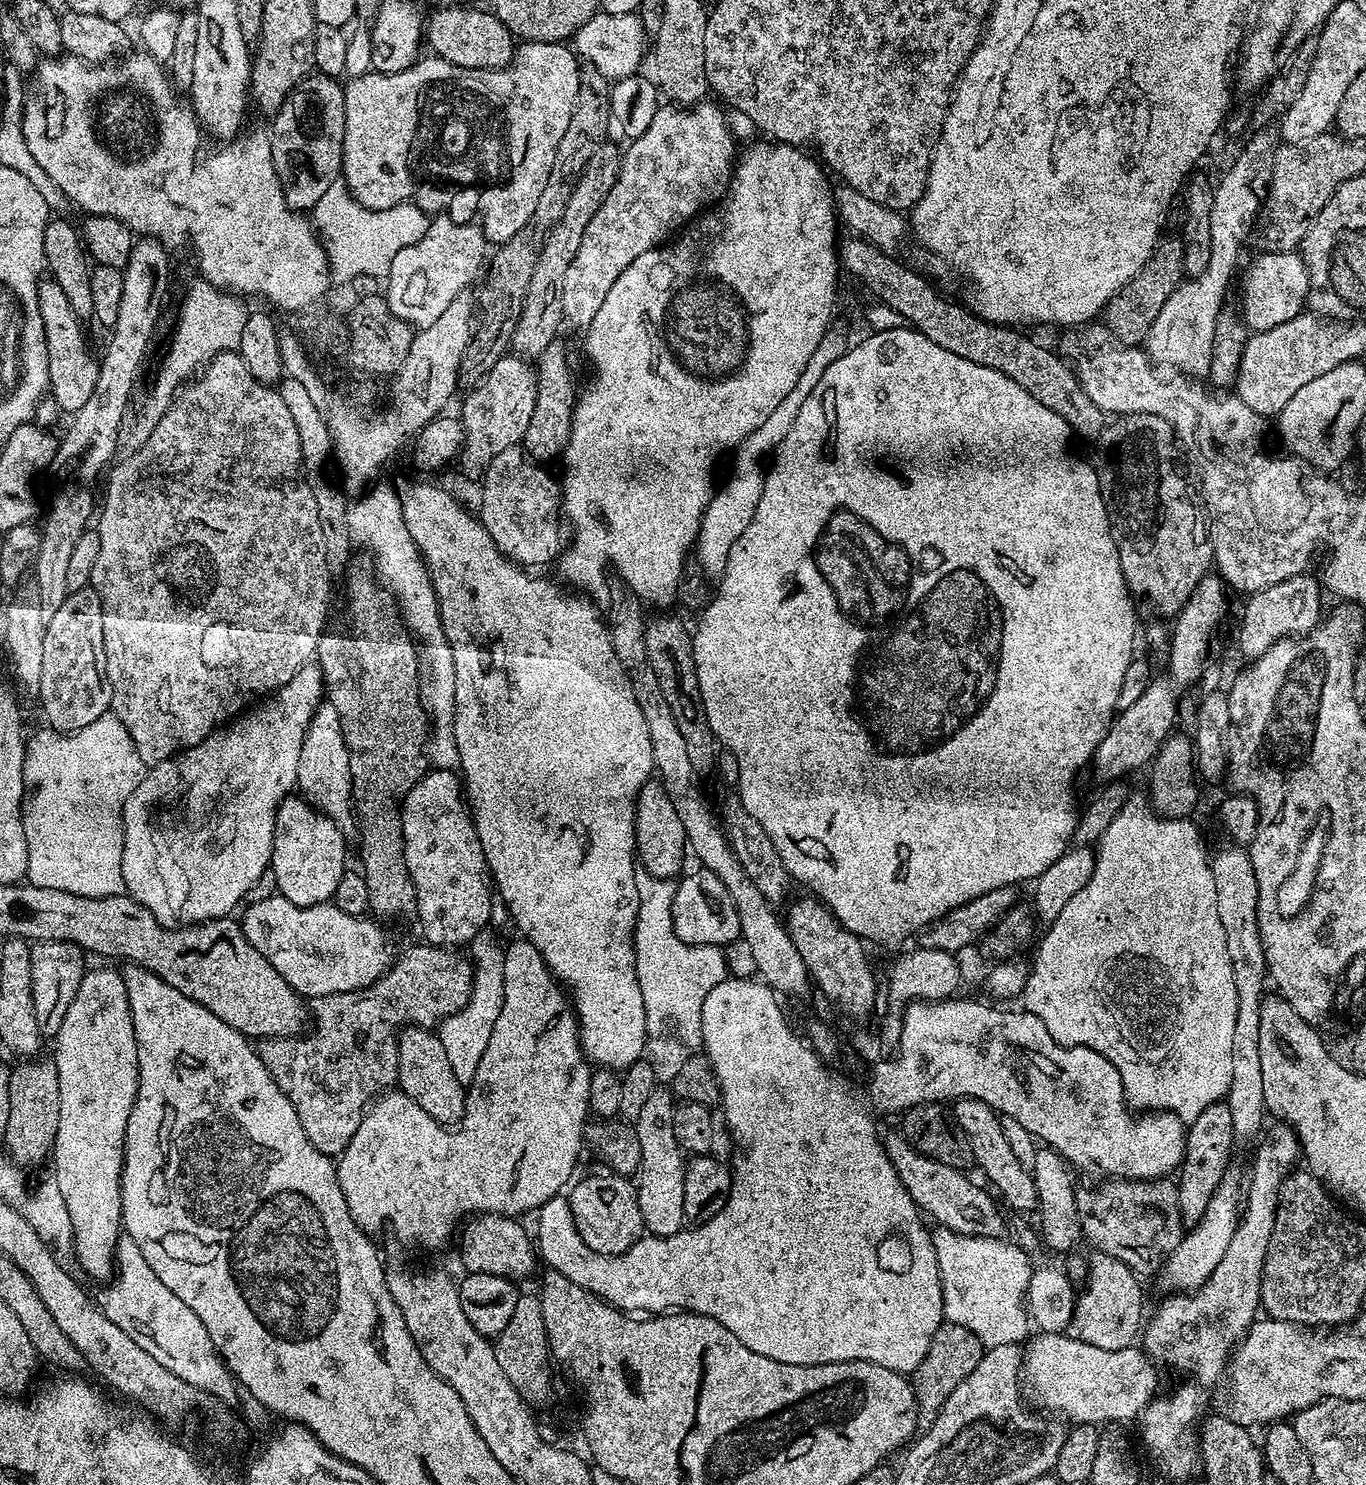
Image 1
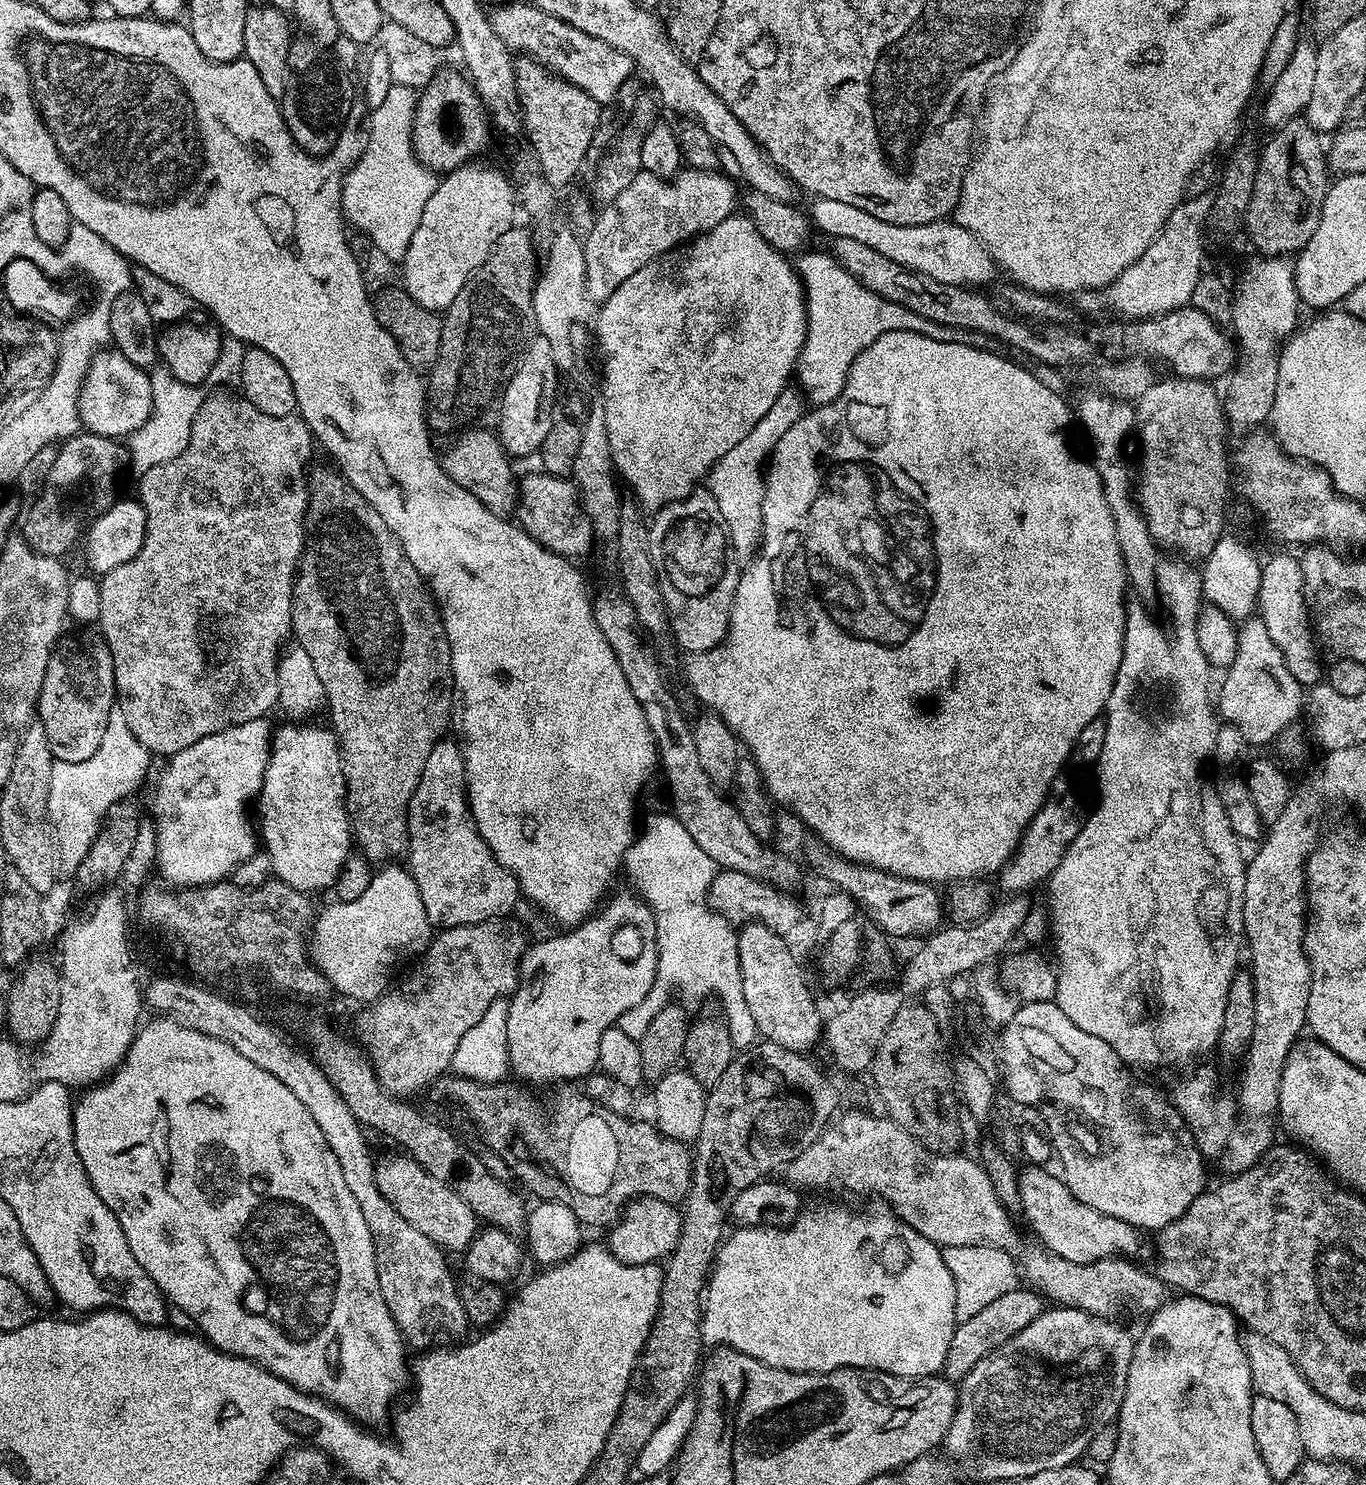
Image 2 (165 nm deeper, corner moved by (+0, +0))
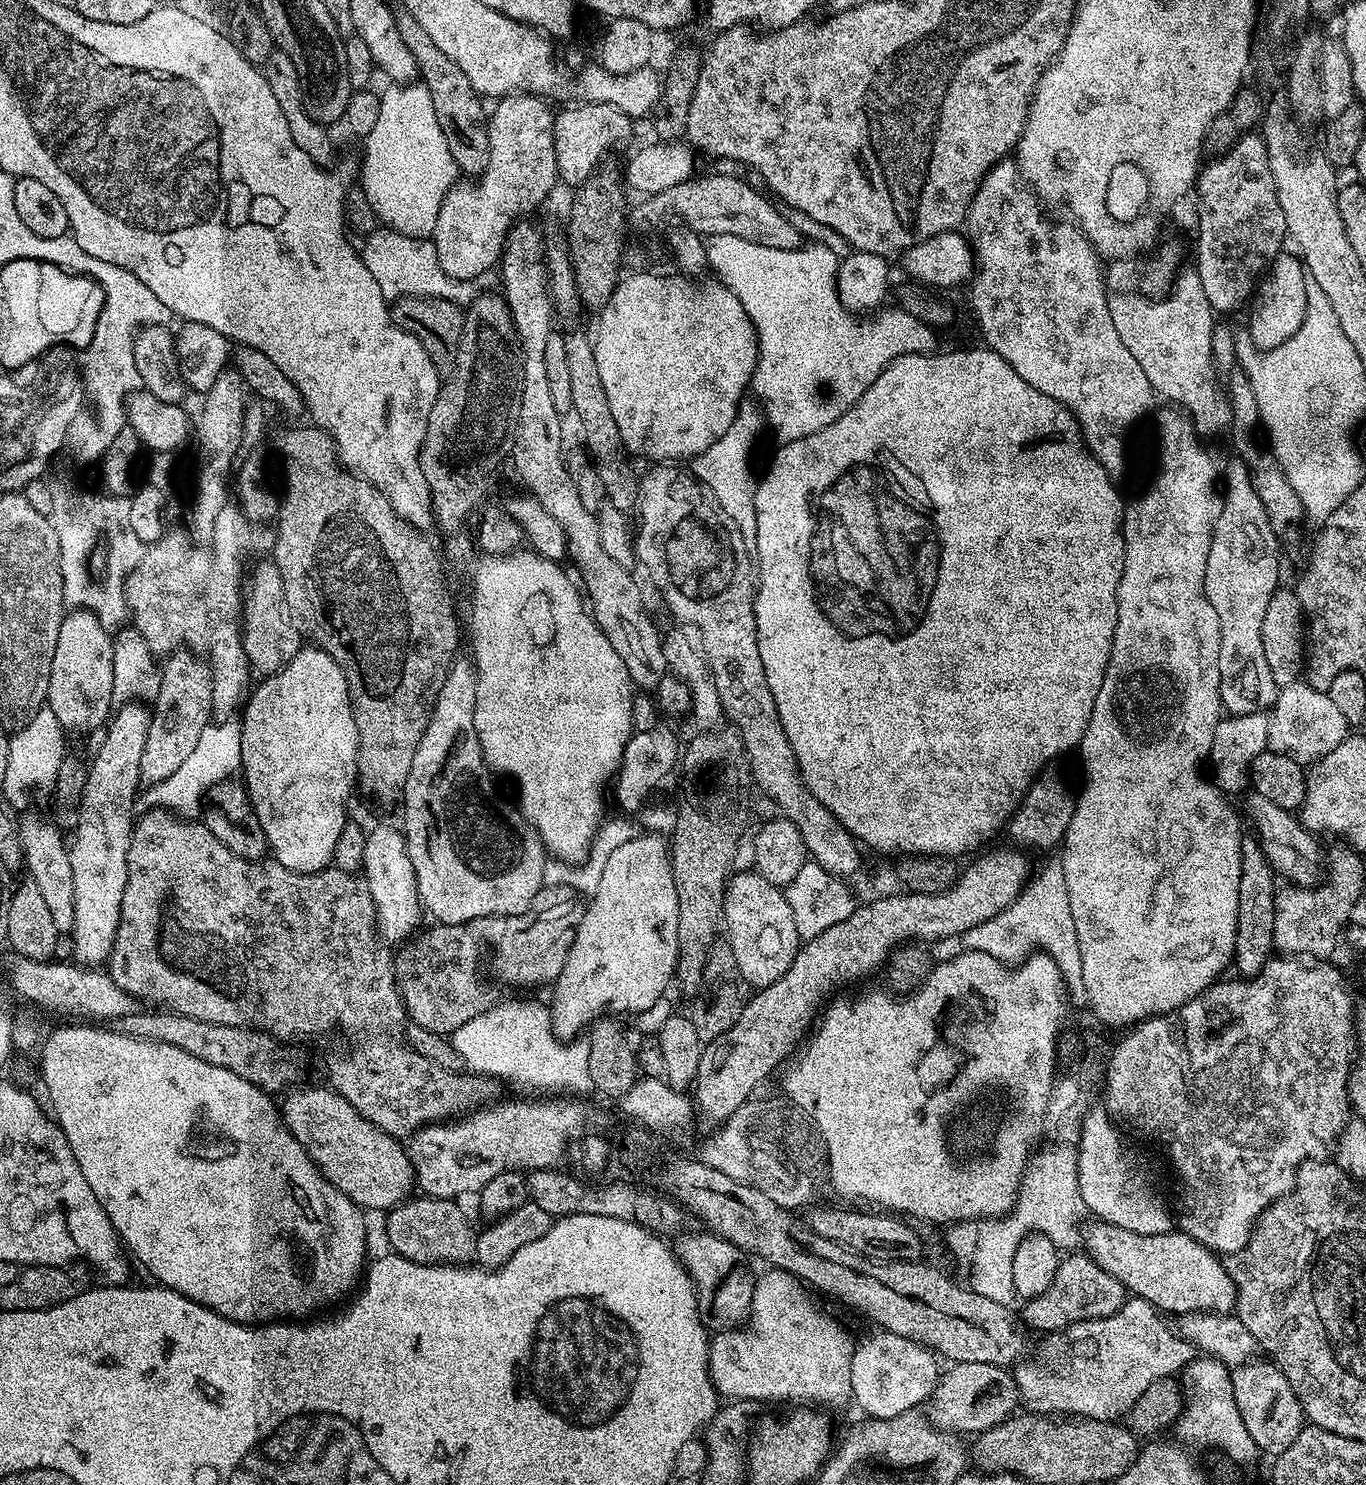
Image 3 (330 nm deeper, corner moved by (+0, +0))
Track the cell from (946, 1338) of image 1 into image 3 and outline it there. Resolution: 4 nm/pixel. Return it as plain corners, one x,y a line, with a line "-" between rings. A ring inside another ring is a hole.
1066,1255
1059,1261
1057,1272
1050,1286
1042,1294
1032,1299
1025,1299
1022,1320
1029,1329
1037,1328
1040,1334
1060,1332
1066,1326
1083,1320
1093,1320
1114,1314
1126,1299
1126,1289
1120,1285
1114,1274
1106,1274
1102,1266
1094,1263
1091,1256

